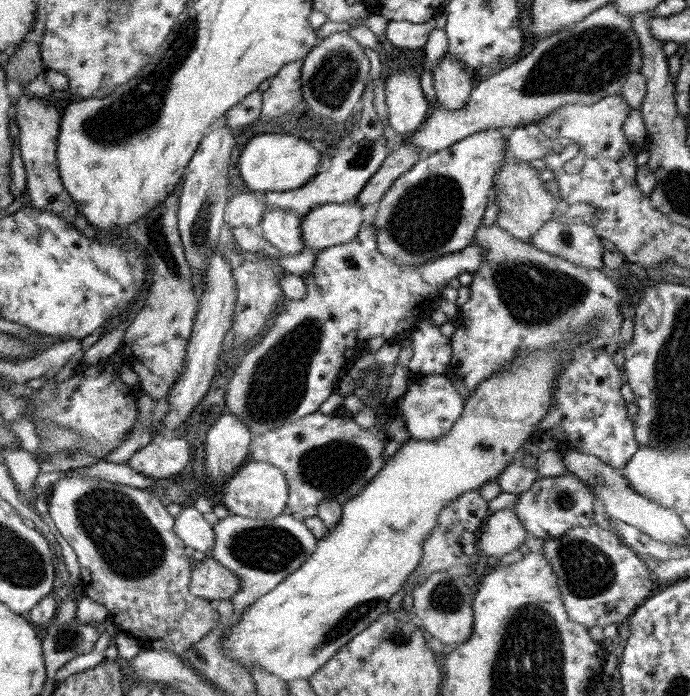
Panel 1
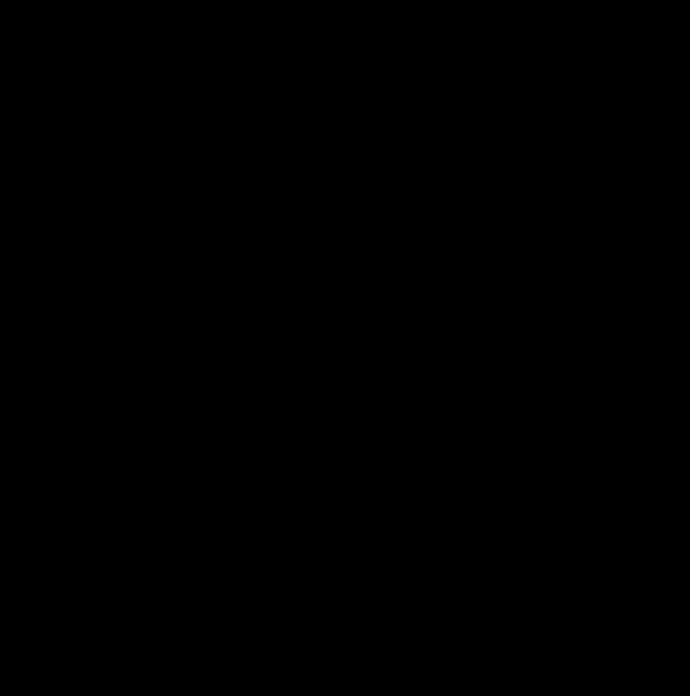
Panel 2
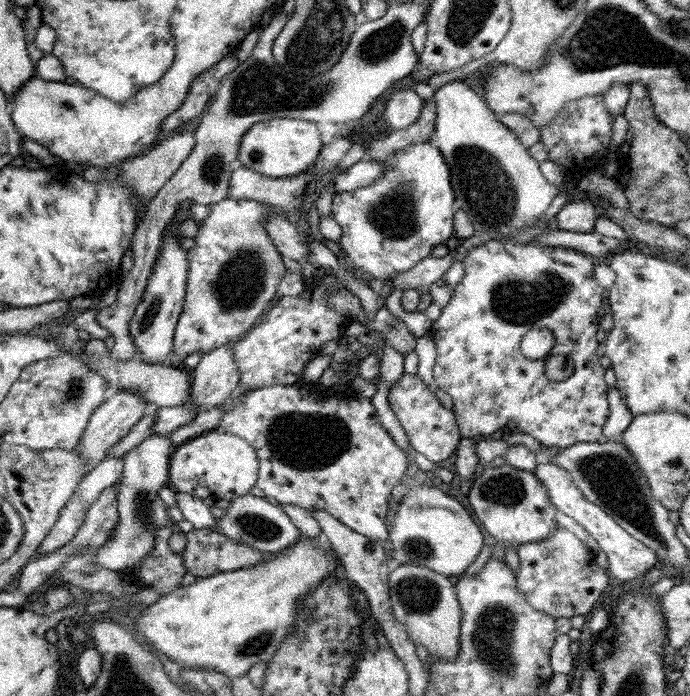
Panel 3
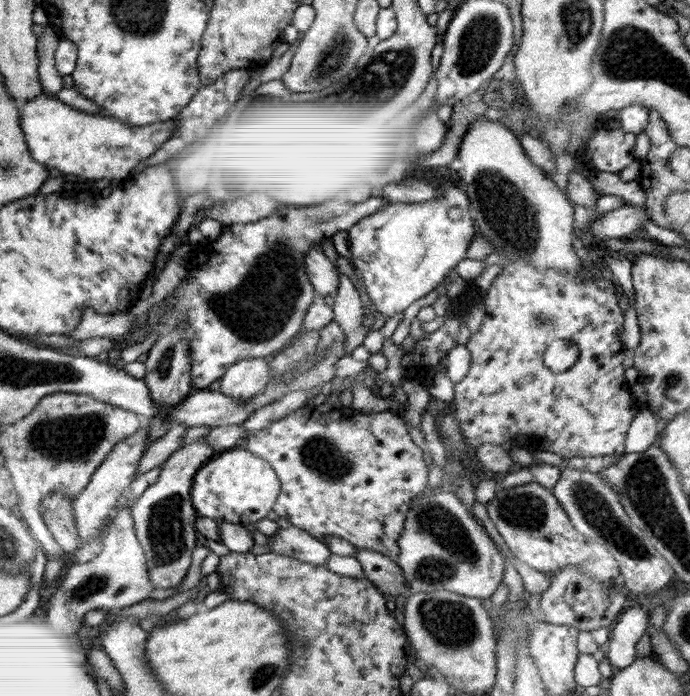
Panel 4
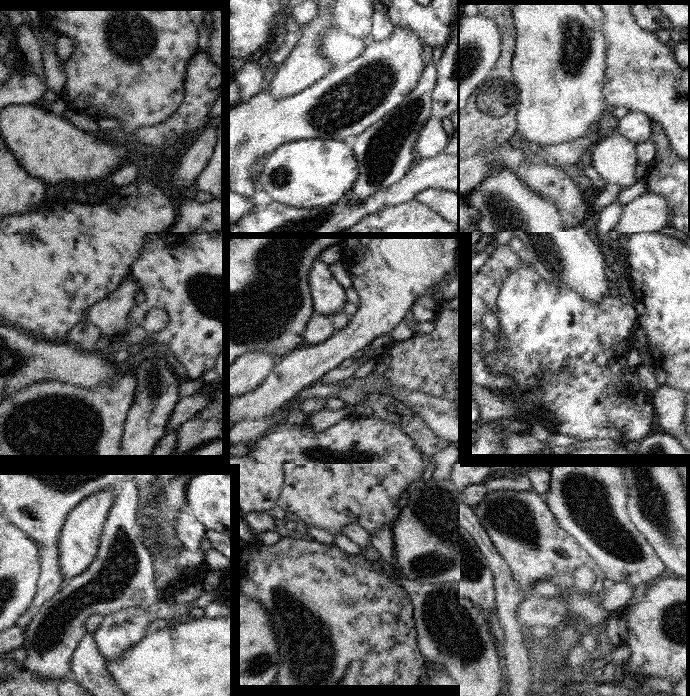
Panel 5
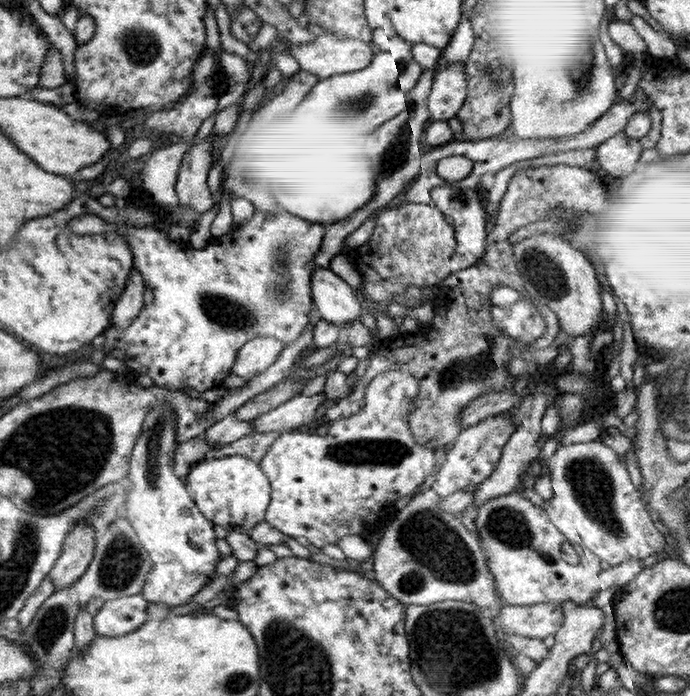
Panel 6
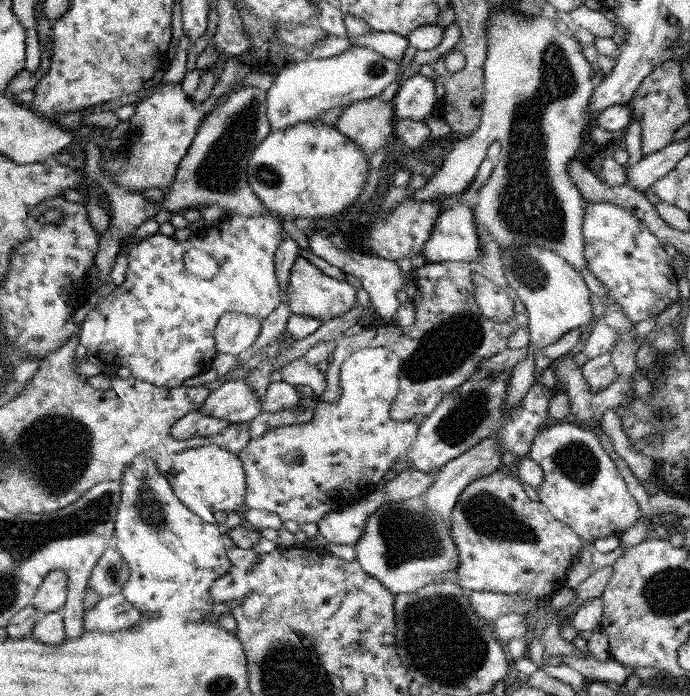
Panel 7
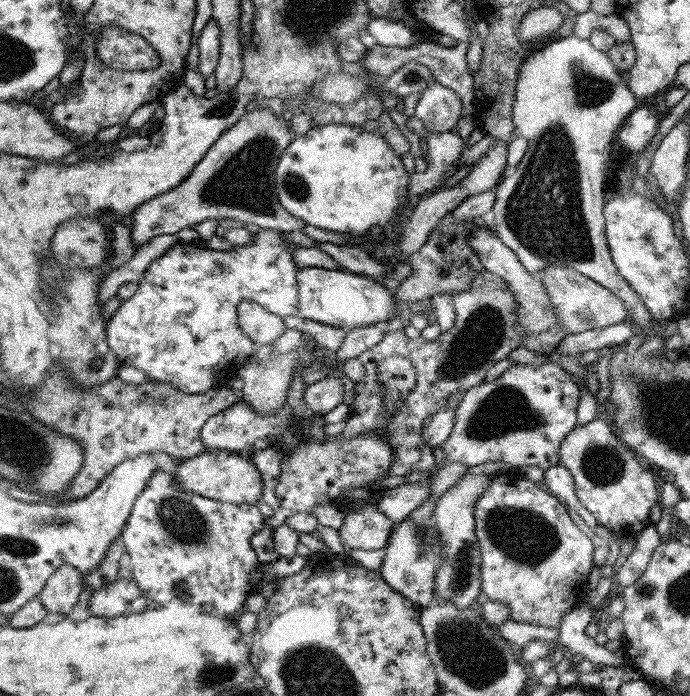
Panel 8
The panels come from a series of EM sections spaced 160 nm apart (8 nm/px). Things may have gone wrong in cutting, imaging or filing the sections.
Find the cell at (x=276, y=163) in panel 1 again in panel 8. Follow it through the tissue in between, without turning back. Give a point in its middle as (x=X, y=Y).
(x=338, y=178)

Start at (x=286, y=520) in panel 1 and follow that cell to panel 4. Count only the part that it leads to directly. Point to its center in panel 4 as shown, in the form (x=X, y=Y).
(x=291, y=542)

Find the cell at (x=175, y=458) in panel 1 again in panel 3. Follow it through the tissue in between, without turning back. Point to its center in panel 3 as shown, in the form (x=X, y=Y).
(x=168, y=420)

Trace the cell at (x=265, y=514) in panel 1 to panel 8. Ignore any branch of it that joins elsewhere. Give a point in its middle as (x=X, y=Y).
(x=217, y=475)

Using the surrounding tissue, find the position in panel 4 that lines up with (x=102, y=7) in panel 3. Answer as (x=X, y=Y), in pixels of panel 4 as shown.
(x=118, y=32)

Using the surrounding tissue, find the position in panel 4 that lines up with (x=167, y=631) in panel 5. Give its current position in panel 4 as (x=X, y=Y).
(x=168, y=620)

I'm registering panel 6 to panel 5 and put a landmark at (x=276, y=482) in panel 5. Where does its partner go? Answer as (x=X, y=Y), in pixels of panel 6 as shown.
(x=268, y=499)

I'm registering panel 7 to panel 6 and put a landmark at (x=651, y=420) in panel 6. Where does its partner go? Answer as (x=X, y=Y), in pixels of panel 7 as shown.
(x=635, y=406)

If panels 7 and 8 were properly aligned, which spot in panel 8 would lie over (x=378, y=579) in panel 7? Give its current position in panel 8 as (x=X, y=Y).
(x=403, y=583)

